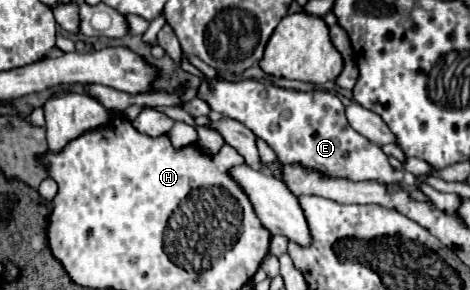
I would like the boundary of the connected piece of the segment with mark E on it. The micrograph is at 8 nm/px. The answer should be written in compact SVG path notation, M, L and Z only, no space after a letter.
M238 80L212 86L202 82L198 96L206 100L212 110L246 124L276 152L282 164L298 164L308 172L322 174L322 178L346 178L352 182L374 180L386 186L394 184L404 188L402 170L392 168L380 146L358 134L348 124L342 100L330 90L298 92L270 82Z

